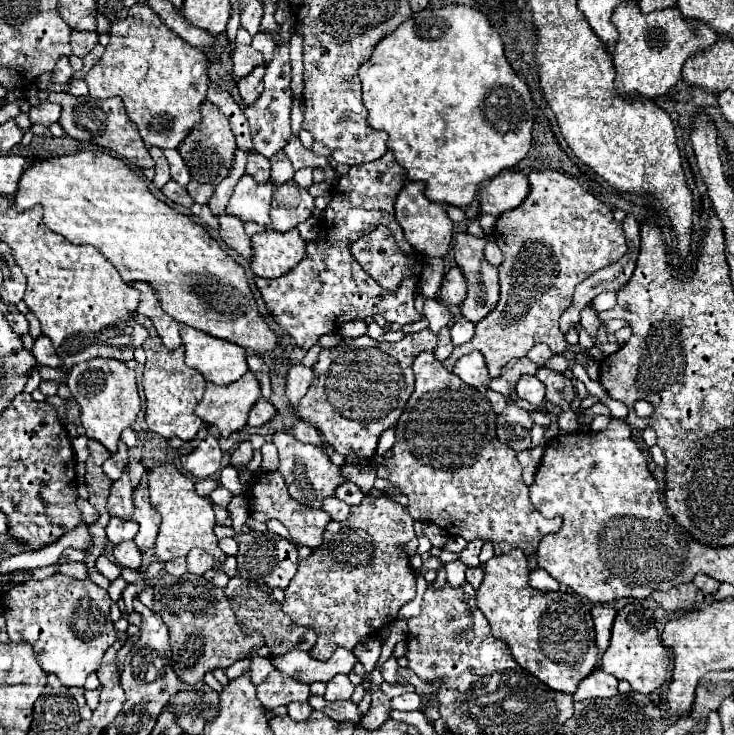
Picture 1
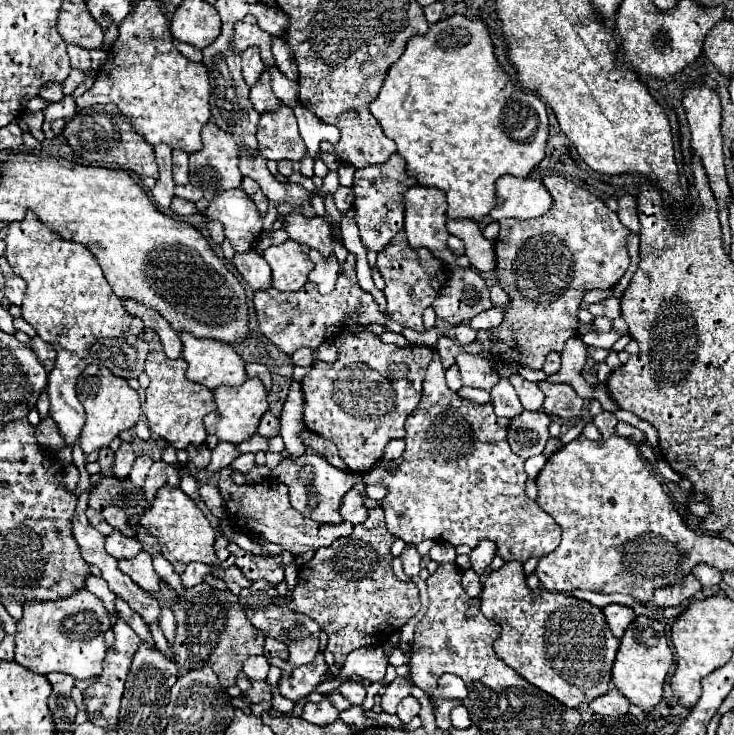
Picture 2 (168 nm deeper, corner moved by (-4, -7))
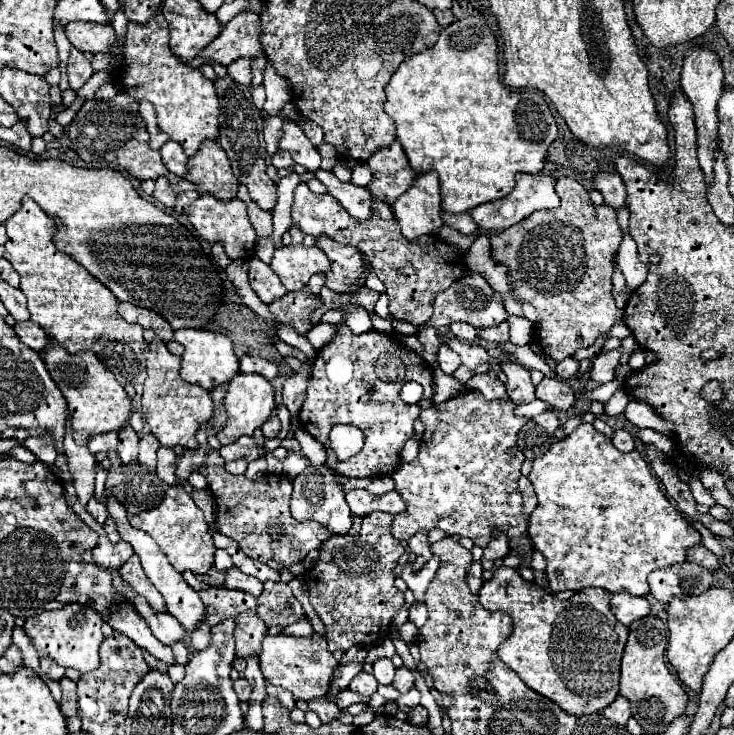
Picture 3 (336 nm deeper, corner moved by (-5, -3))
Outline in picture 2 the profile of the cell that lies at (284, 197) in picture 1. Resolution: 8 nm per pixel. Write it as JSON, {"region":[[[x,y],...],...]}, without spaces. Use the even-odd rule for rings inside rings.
{"region":[[[290,215],[290,219],[284,223],[284,229],[292,241],[306,243],[312,249],[318,249],[324,257],[332,253],[330,223],[326,223],[322,217],[302,219],[302,215]]]}

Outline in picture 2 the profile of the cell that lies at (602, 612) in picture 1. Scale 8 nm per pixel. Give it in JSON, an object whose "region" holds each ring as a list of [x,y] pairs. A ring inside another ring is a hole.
{"region":[[[618,603],[606,605],[602,611],[604,611],[606,623],[608,623],[608,627],[610,627],[610,631],[612,631],[612,635],[614,635],[616,639],[622,639],[622,635],[624,635],[624,631],[626,631],[628,623],[636,617],[634,611],[632,611],[632,607],[618,605]]]}

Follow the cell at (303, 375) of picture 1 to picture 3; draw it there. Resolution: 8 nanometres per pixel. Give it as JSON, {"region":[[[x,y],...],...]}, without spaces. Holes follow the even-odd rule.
{"region":[[[291,453],[291,455],[283,461],[283,473],[285,473],[289,479],[295,479],[295,475],[301,475],[307,465],[309,465],[309,461],[307,461],[303,455]]]}

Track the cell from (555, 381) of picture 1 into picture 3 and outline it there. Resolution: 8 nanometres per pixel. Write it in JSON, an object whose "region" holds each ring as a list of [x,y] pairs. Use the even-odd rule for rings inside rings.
{"region":[[[543,377],[543,381],[535,387],[535,395],[537,395],[537,399],[549,403],[557,411],[569,411],[575,403],[573,389],[563,379]]]}

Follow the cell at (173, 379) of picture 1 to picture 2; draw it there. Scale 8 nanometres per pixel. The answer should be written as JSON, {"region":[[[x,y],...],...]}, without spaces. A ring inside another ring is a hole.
{"region":[[[144,329],[142,337],[150,343],[150,351],[146,357],[146,375],[150,377],[150,385],[146,389],[146,401],[144,401],[144,415],[148,417],[148,427],[152,433],[168,441],[174,449],[186,449],[190,445],[200,447],[206,441],[206,429],[204,429],[204,415],[214,411],[212,403],[212,391],[208,387],[202,387],[190,379],[186,379],[186,361],[180,359],[168,359],[162,351],[162,343],[158,339],[158,333],[152,329]]]}

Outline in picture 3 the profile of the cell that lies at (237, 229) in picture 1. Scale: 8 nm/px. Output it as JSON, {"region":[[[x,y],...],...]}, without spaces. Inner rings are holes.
{"region":[[[251,257],[247,263],[249,263],[249,281],[251,281],[251,287],[253,287],[253,291],[259,295],[259,299],[263,303],[267,303],[267,305],[275,303],[275,299],[281,299],[283,295],[289,293],[283,287],[283,283],[279,281],[277,273],[267,263],[263,263],[257,257]]]}

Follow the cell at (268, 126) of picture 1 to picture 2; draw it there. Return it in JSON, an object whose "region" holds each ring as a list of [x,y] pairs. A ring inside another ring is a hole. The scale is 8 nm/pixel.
{"region":[[[280,103],[278,109],[262,113],[256,133],[258,149],[266,159],[300,161],[306,145],[298,133],[298,123],[292,107]]]}

